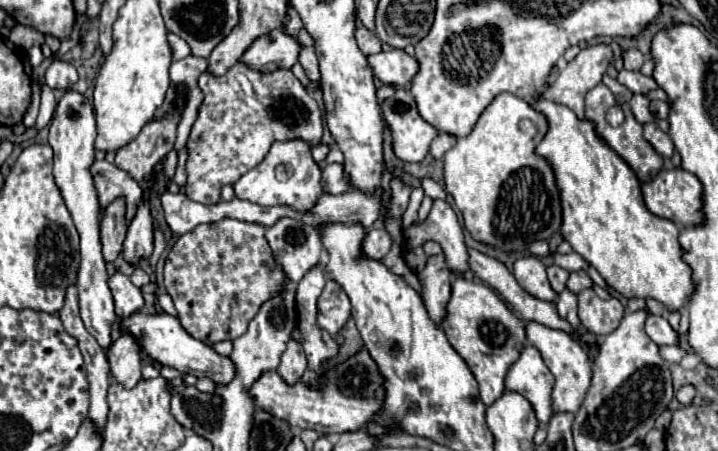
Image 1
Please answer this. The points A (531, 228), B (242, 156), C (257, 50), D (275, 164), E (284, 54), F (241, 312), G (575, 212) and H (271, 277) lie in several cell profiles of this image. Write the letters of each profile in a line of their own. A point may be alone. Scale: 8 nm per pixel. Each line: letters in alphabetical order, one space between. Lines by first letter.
A
B
C E
D
F H
G

